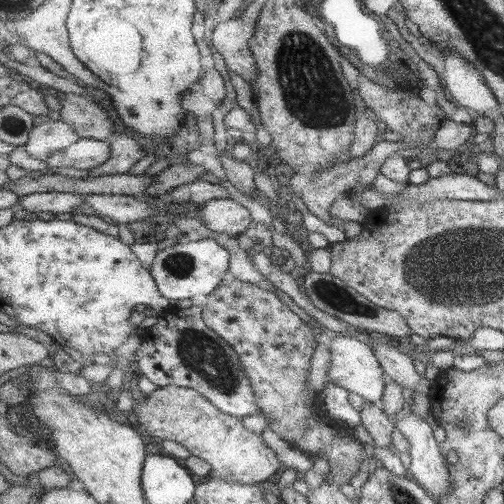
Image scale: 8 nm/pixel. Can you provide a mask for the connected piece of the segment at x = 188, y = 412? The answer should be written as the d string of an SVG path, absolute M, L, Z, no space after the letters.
M169 385L158 387L157 390L148 394L141 400L134 400L134 411L138 415L140 424L150 436L158 436L163 440L179 442L197 456L210 464L208 477L222 478L223 480L236 480L243 484L256 484L265 482L271 476L280 473L283 469L281 462L277 460L275 452L263 441L261 434L253 433L241 423L241 418L221 412L208 398L192 388Z

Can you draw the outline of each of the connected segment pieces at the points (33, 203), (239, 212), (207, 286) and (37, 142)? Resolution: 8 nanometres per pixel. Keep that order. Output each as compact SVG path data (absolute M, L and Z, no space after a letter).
M60 190L21 197L17 205L19 206L19 210L36 214L39 217L43 213L51 213L54 216L59 213L73 214L73 209L77 208L86 209L83 195L67 194L60 192Z
M214 199L200 207L203 224L212 231L237 236L253 222L249 208L230 199Z
M214 239L177 243L161 249L151 272L160 286L161 294L170 301L187 300L199 294L209 297L220 288L224 279L230 276L231 257L232 254Z
M60 118L58 121L49 120L45 124L35 127L26 148L32 158L45 161L54 152L65 150L79 140L79 134L69 127L63 118Z

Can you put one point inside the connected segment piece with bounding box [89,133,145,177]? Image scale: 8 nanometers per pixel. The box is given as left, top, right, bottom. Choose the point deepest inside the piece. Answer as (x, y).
(126, 152)

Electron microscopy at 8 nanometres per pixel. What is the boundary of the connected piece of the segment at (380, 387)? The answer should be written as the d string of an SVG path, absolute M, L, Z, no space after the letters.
M351 331L342 336L329 340L331 350L331 369L329 375L331 383L337 383L345 390L352 390L360 394L365 401L379 404L385 394L385 371L377 358L376 350L367 343L359 333Z

